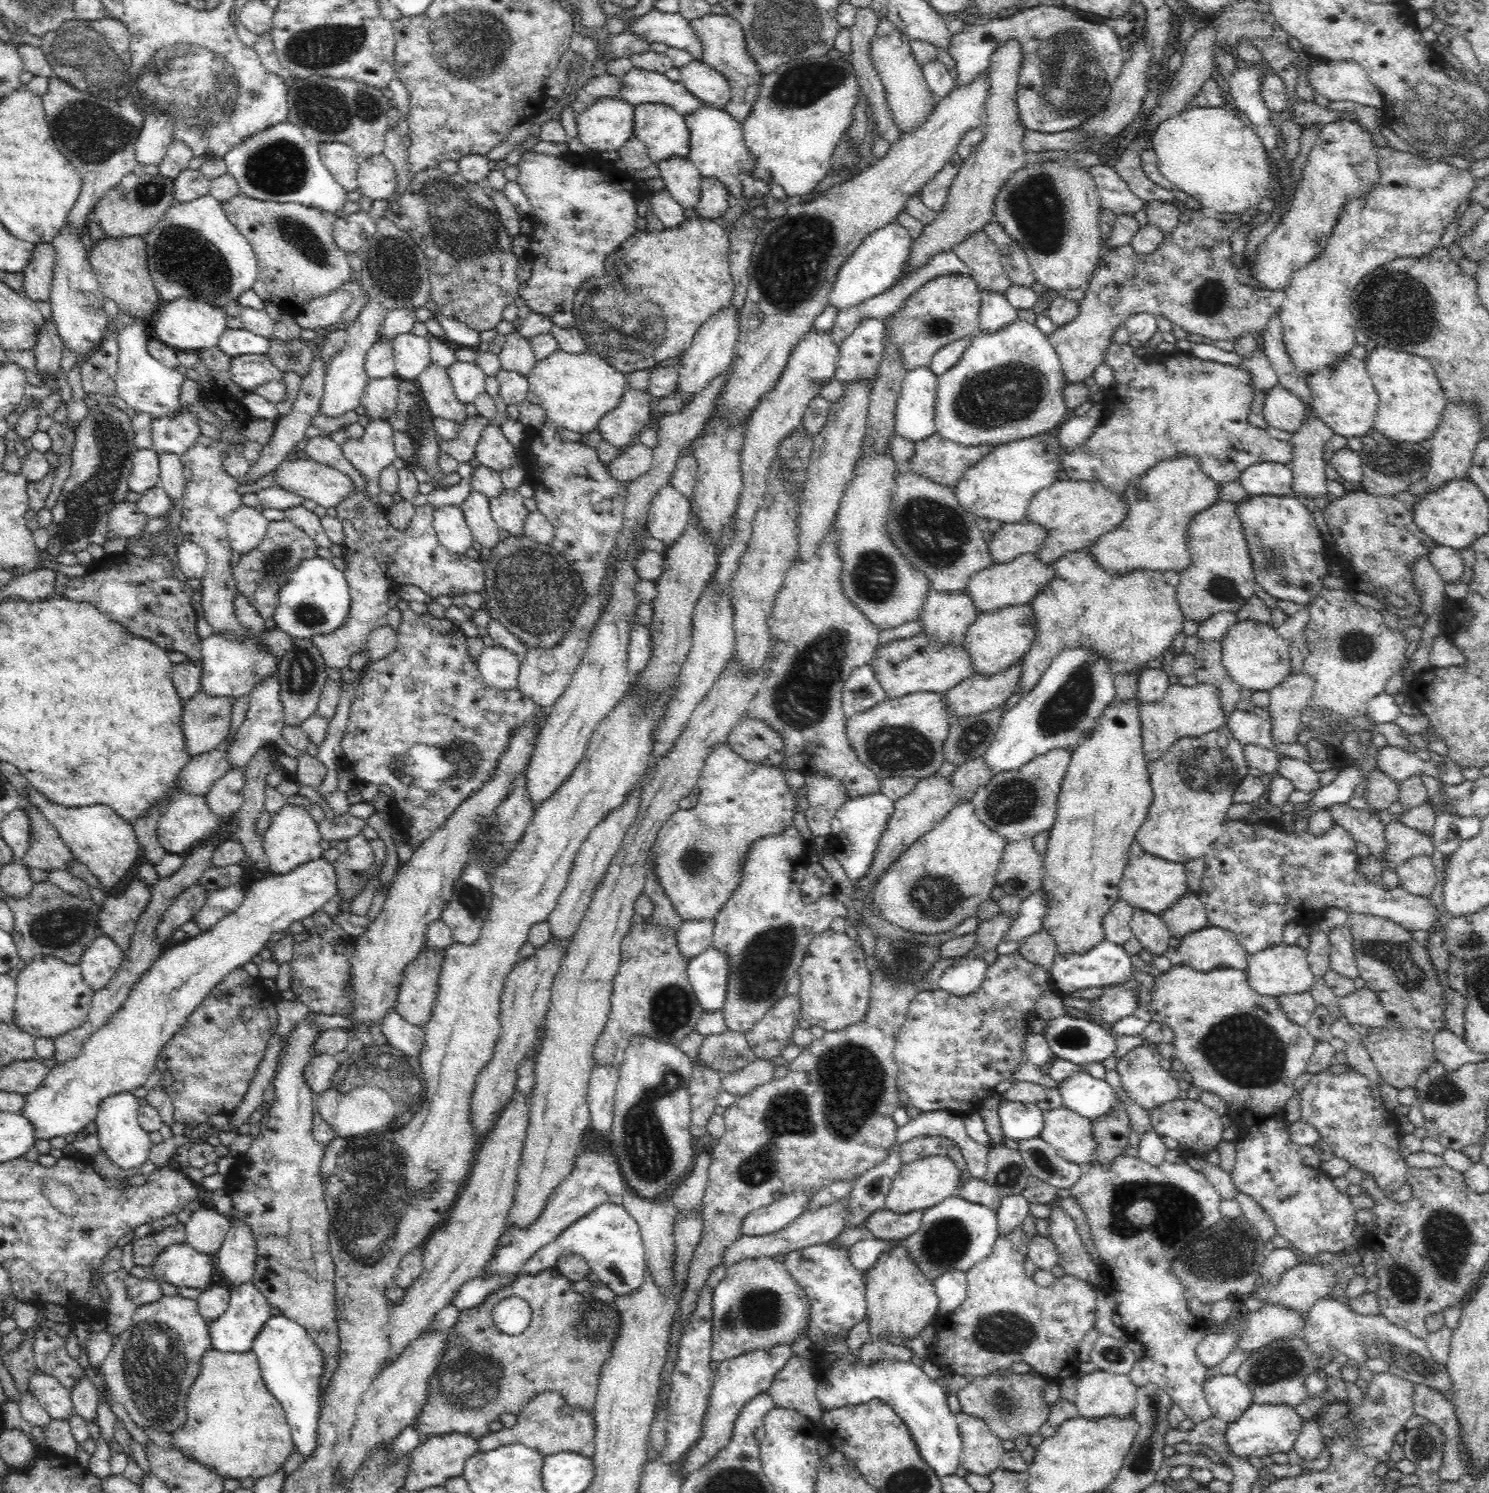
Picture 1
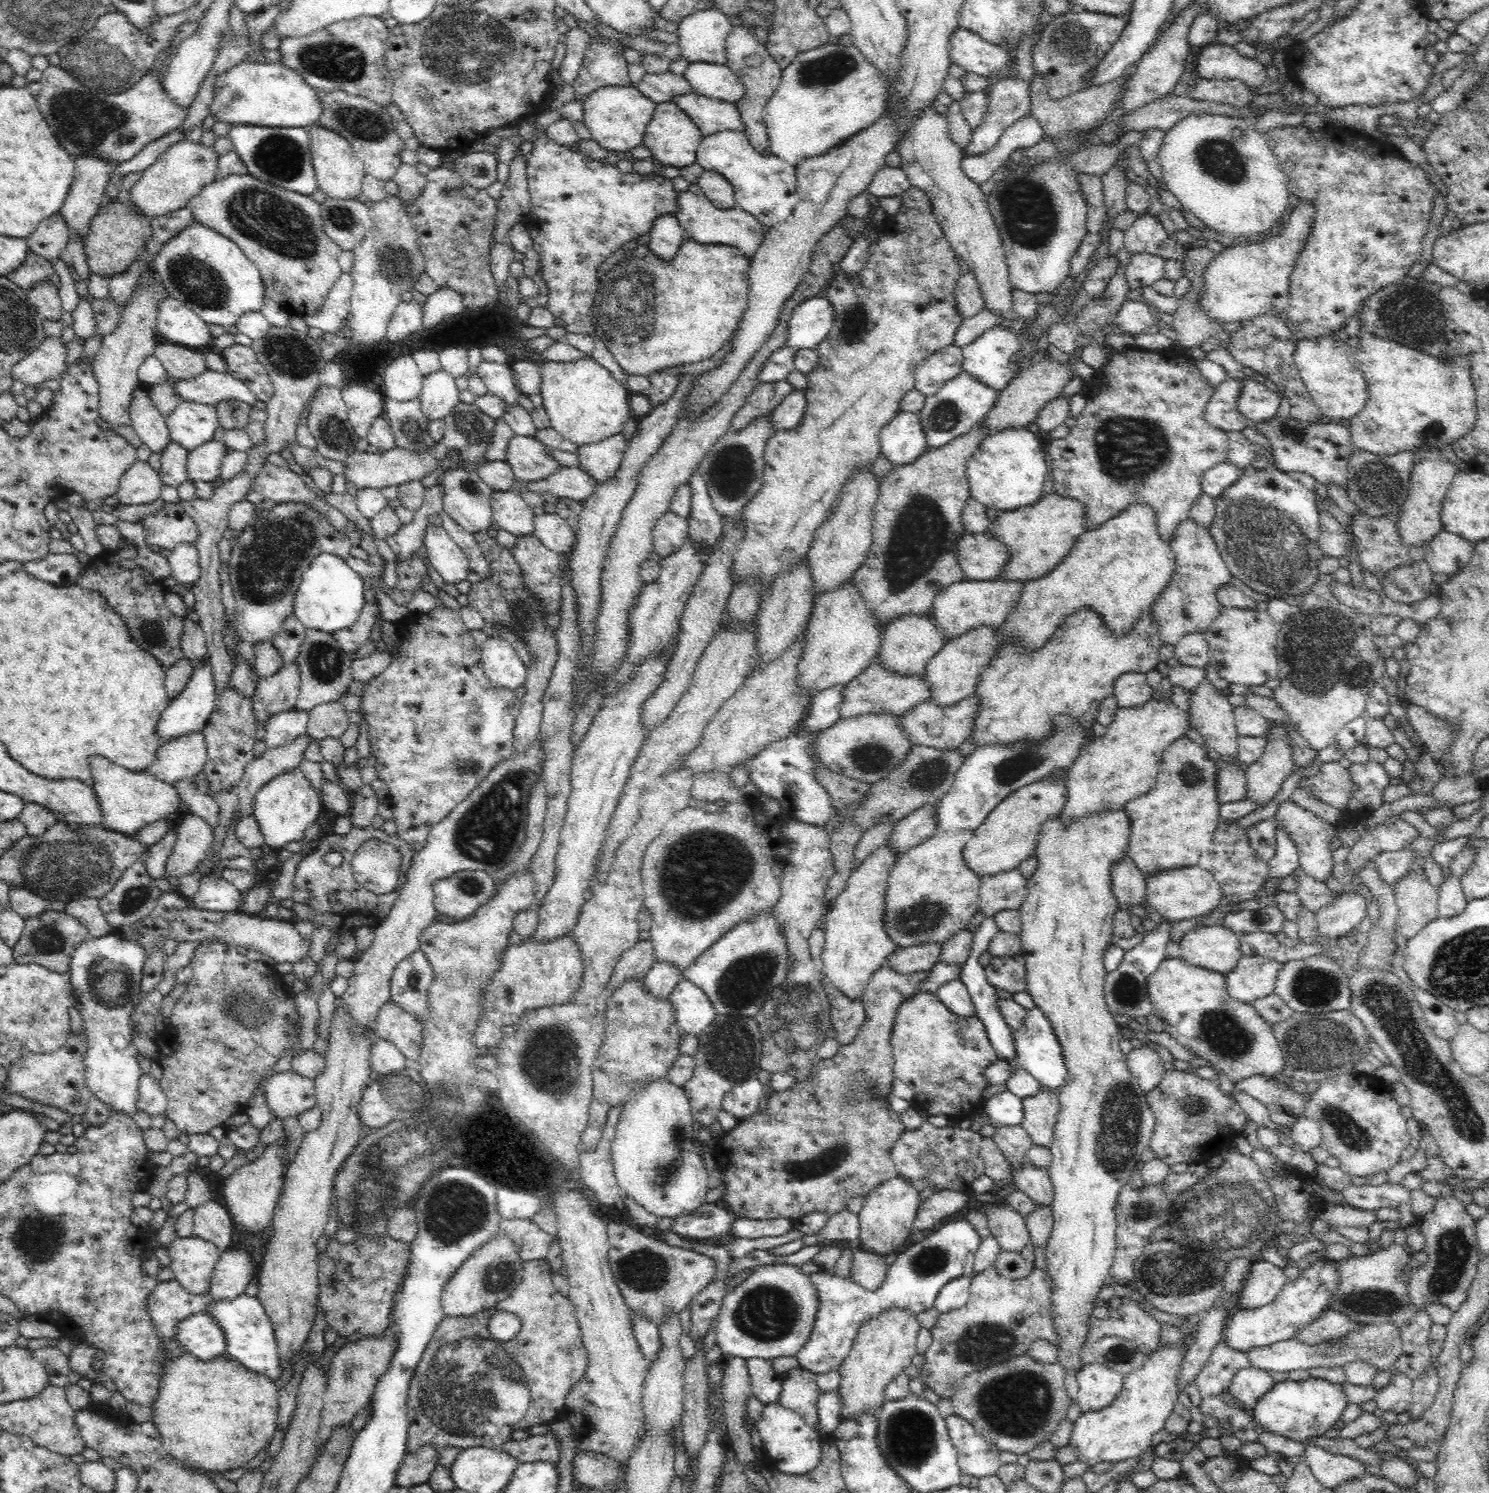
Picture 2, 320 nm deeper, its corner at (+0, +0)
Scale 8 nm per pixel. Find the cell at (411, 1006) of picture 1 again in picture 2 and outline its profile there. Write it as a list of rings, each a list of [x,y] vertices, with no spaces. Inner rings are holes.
[[[389,1001],[380,1009],[374,1022],[374,1031],[377,1038],[391,1042],[402,1053],[404,1060],[418,1060],[423,1026],[415,1016]]]

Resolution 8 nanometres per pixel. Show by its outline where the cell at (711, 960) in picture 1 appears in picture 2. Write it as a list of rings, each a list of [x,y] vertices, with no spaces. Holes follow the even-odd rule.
[[[684,978],[676,985],[669,998],[676,1025],[680,1028],[680,1034],[697,1037],[708,1028],[717,1015],[716,1011],[699,986]]]

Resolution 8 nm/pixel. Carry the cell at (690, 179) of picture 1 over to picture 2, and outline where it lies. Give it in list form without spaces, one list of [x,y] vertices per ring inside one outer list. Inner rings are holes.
[[[696,183],[691,184],[688,190],[680,192],[677,204],[679,204],[677,219],[686,233],[686,238],[704,245],[722,244],[738,248],[748,260],[754,257],[767,230],[753,214],[738,206],[735,206],[733,211],[716,208]]]

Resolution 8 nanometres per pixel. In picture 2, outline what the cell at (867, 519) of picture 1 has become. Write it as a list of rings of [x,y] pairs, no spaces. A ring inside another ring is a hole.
[[[852,580],[840,584],[835,591],[820,592],[816,596],[809,623],[803,634],[804,650],[800,654],[796,684],[804,695],[814,696],[817,692],[833,686],[846,686],[875,659],[880,648],[880,636],[884,628],[876,623],[871,609]]]

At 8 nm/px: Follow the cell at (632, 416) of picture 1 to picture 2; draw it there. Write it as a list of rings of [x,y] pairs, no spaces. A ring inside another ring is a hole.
[[[616,433],[603,441],[577,447],[577,466],[590,475],[596,486],[603,485],[618,472],[626,449],[626,438]]]

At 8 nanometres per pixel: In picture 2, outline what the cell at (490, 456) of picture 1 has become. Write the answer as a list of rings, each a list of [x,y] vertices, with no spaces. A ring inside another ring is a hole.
[[[514,435],[509,440],[505,462],[511,466],[515,480],[521,482],[536,482],[548,478],[564,467],[535,436],[530,438]]]

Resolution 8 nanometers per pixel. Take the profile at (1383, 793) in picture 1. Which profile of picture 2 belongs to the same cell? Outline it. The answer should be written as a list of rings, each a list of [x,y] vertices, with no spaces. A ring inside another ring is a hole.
[[[1338,762],[1322,763],[1316,774],[1302,777],[1297,787],[1334,808],[1346,806],[1349,793],[1355,790],[1351,774]]]

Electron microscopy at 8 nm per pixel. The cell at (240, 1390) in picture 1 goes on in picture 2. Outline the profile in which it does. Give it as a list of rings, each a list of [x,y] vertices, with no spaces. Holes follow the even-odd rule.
[[[183,1353],[176,1359],[168,1360],[162,1367],[158,1384],[158,1394],[156,1394],[156,1398],[151,1405],[152,1414],[150,1420],[155,1424],[155,1427],[160,1433],[163,1447],[172,1457],[178,1459],[188,1467],[194,1467],[196,1470],[222,1474],[225,1471],[244,1466],[246,1462],[252,1460],[253,1456],[256,1456],[256,1453],[259,1450],[262,1450],[262,1448],[269,1444],[272,1434],[277,1430],[277,1418],[279,1415],[277,1392],[277,1383],[268,1379],[267,1376],[264,1376],[263,1374],[257,1374],[257,1372],[248,1370],[244,1365],[241,1365],[238,1361],[235,1361],[232,1358],[222,1356],[208,1361],[201,1361],[200,1359],[196,1359],[195,1356],[192,1356],[192,1353]]]

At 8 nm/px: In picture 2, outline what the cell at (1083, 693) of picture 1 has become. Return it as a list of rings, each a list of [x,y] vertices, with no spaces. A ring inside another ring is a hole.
[[[1071,716],[1056,717],[1053,724],[1056,732],[1044,744],[984,745],[965,758],[949,792],[936,803],[936,833],[976,830],[1001,800],[1057,768],[1074,764],[1086,748],[1088,729]]]

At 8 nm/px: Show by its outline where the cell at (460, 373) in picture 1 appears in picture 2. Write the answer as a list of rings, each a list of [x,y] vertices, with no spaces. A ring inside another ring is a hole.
[[[438,370],[423,378],[423,386],[418,394],[420,411],[426,421],[445,420],[460,402],[456,382],[446,372]]]

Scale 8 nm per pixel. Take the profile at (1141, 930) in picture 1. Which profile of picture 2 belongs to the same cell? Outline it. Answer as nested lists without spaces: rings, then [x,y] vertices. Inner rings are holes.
[[[1128,854],[1112,865],[1111,885],[1114,896],[1126,906],[1140,904],[1147,898],[1145,874],[1128,857]]]

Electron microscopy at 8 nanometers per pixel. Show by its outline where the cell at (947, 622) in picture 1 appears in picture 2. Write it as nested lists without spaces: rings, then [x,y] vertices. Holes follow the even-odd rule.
[[[922,614],[900,616],[893,620],[883,630],[880,636],[880,648],[876,654],[876,661],[888,671],[896,672],[896,675],[922,674],[928,661],[944,646],[948,640],[944,639],[944,633],[936,628],[932,616]]]

